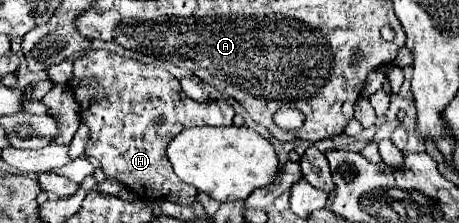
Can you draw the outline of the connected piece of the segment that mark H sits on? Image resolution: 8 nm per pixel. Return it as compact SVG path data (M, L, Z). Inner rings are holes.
M87 51L83 57L75 61L75 71L73 79L69 81L69 87L73 89L73 95L81 107L81 119L89 125L91 129L91 139L85 147L85 153L89 157L95 157L101 161L101 167L107 177L119 179L125 187L129 187L135 195L145 197L145 199L167 199L167 201L179 201L181 205L189 205L195 201L197 189L181 183L177 175L171 169L171 163L167 161L165 149L169 141L179 135L183 129L189 127L229 127L233 123L233 107L225 101L209 101L209 103L197 103L189 99L181 85L179 79L167 73L161 67L145 65L141 61L121 57L113 51ZM157 117L165 117L163 125L155 125Z

